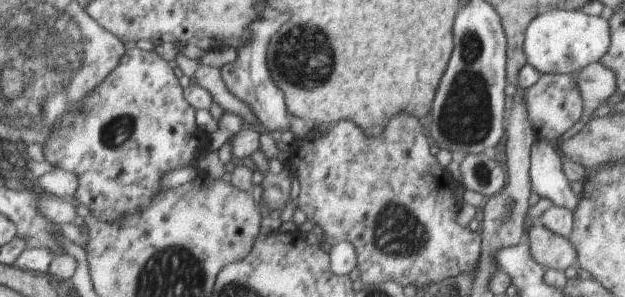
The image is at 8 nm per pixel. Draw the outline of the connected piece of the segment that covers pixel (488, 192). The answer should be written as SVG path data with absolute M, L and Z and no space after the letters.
M492 153L466 154L459 159L460 176L466 190L481 193L487 200L506 186L504 165L497 163Z

